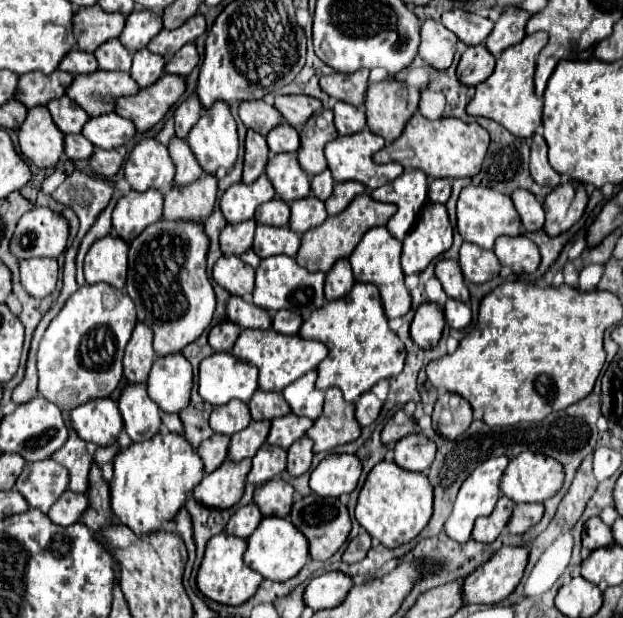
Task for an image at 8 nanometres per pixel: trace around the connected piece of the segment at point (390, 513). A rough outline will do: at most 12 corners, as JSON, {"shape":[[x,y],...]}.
{"shape":[[380,461],[356,521],[384,547],[412,541],[432,517],[432,485]]}

